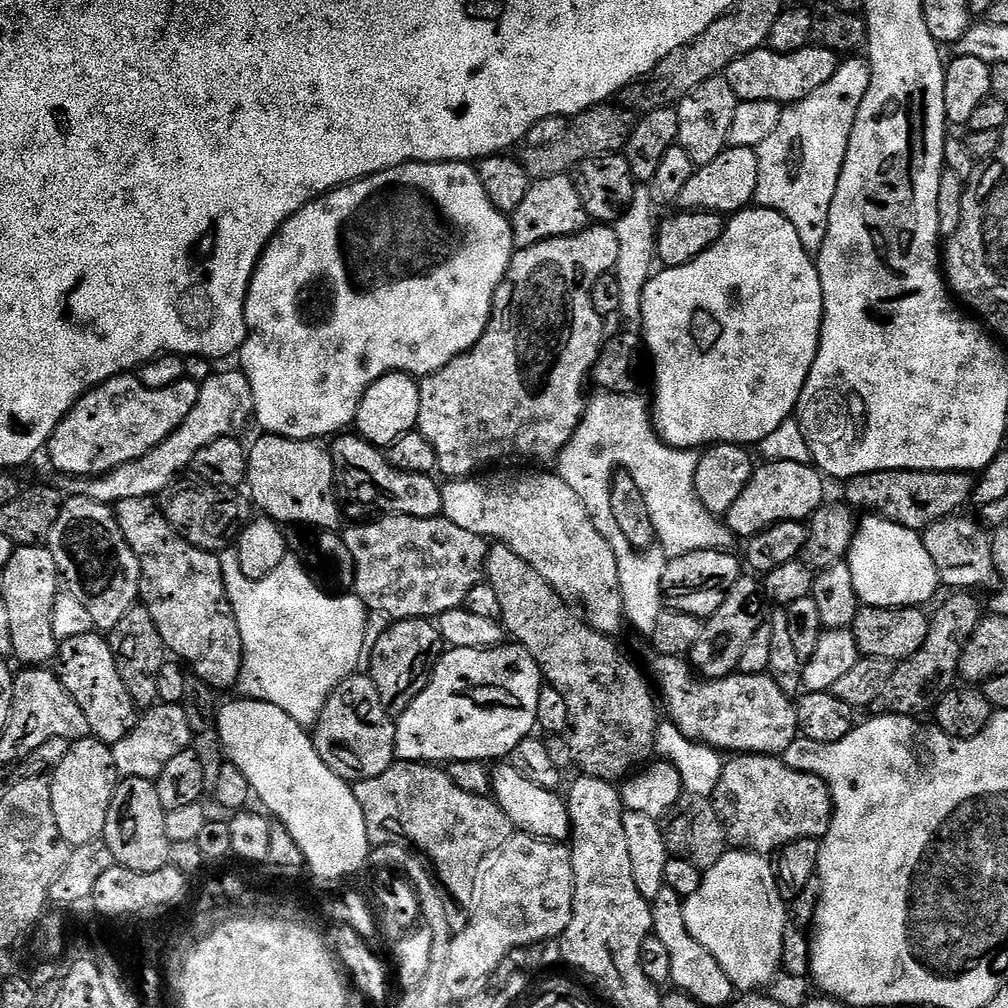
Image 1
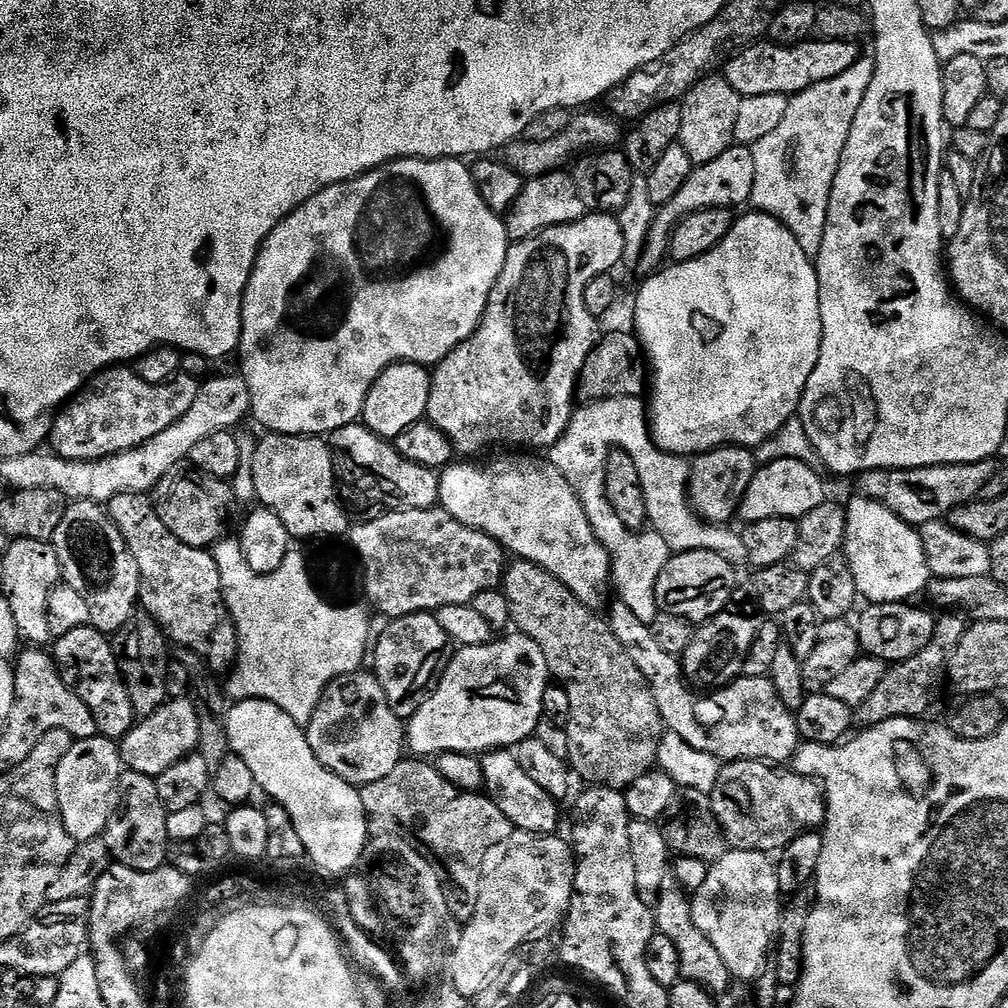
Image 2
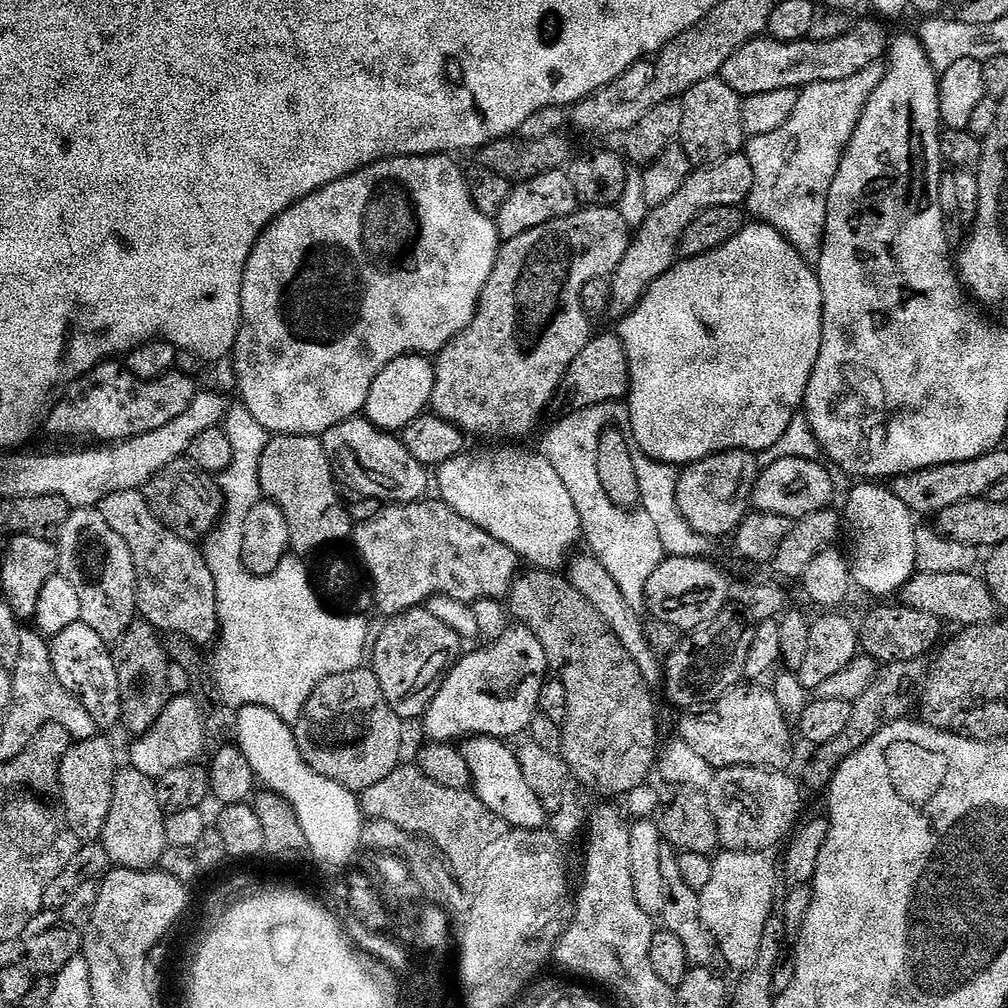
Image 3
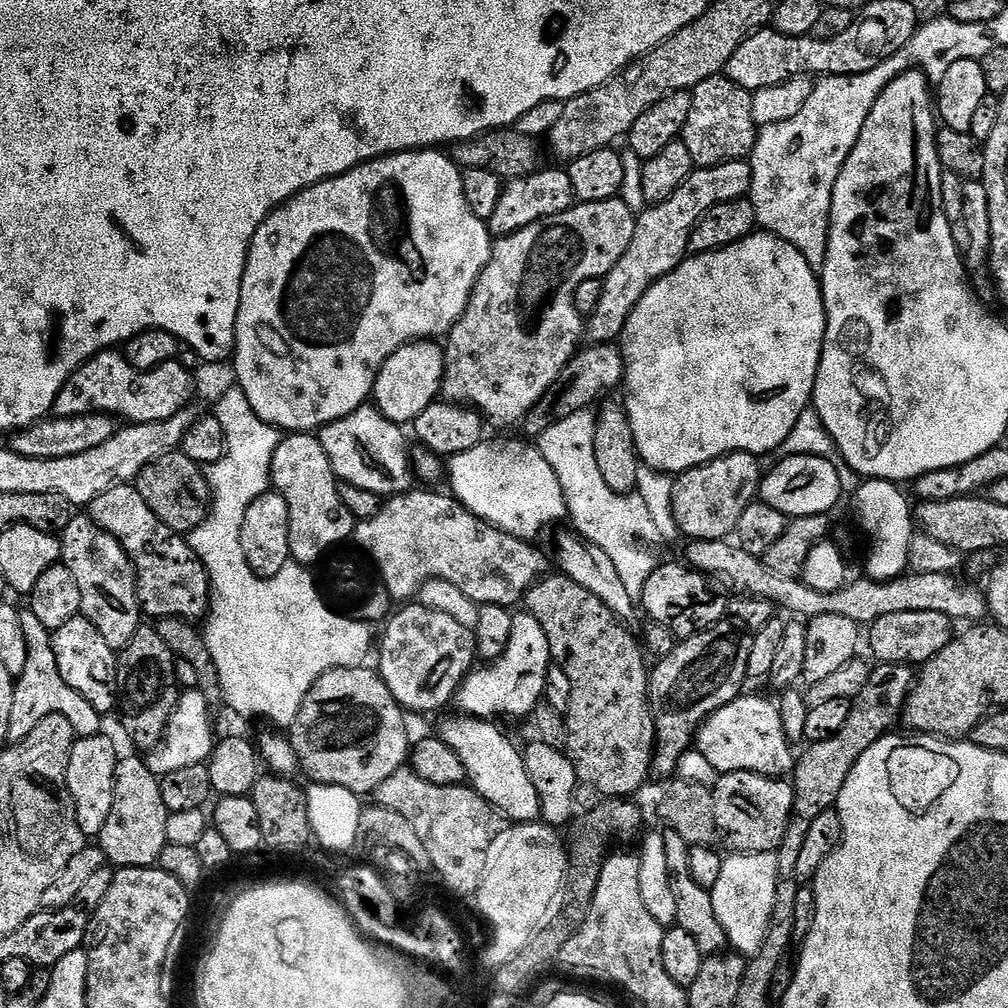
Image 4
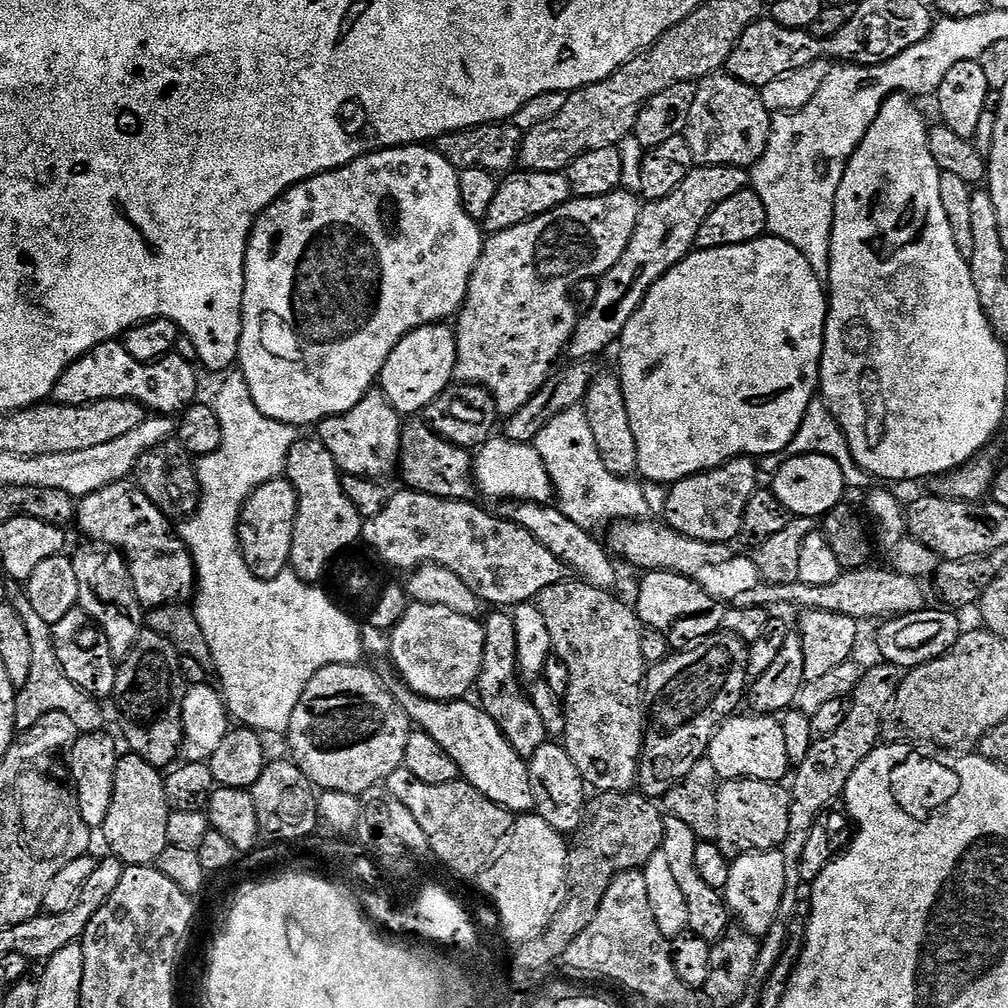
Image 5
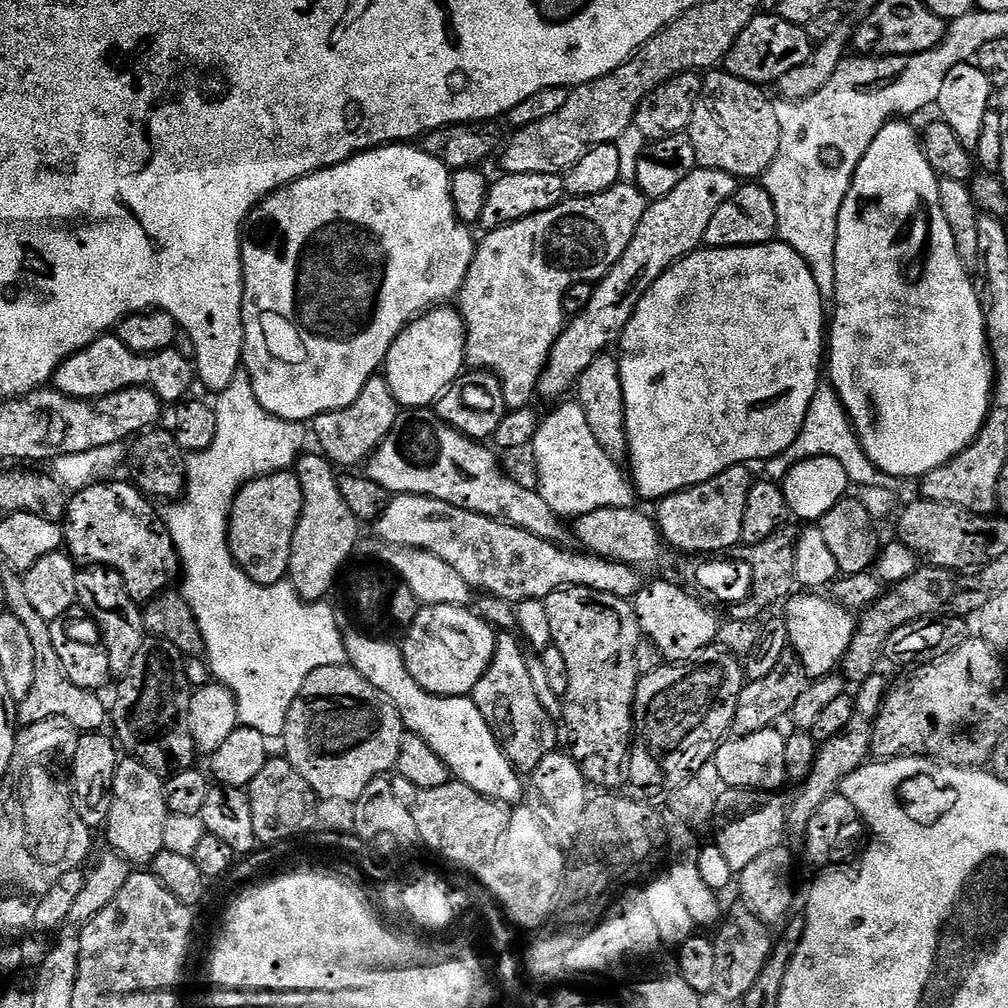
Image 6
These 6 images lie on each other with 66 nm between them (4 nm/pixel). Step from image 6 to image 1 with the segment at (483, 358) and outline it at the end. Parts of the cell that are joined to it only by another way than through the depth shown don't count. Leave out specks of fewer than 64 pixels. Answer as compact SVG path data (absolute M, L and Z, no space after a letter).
M596 222L587 228L583 228L578 234L573 236L563 236L562 238L550 238L546 242L538 242L534 246L523 250L516 250L512 253L512 261L498 286L498 290L492 299L492 317L488 320L486 330L482 338L471 348L469 352L463 352L458 358L454 358L442 370L433 372L430 376L425 376L419 381L420 385L420 405L418 406L418 422L416 428L434 446L436 455L436 467L439 475L448 477L449 481L472 478L477 475L479 468L484 468L487 464L496 464L499 460L552 460L559 457L560 452L570 442L576 427L580 425L580 420L584 417L584 383L589 383L592 375L592 368L596 364L596 359L600 356L600 349L606 343L604 336L605 321L594 310L592 301L592 287L602 274L612 272L618 262L618 234L615 227L604 222Z

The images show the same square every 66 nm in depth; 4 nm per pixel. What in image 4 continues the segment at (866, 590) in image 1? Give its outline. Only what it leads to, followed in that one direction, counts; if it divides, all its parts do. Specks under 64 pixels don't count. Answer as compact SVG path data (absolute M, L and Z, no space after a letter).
M865 479L851 497L852 508L872 545L868 548L869 580L893 580L909 571L908 555L914 535L914 508L904 497L899 483L890 480Z

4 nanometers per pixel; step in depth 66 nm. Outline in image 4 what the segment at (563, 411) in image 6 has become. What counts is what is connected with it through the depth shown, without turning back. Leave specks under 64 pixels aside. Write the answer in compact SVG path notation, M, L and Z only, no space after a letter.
M583 408L570 414L570 418L562 418L562 422L550 426L550 430L543 432L538 438L538 447L540 453L546 458L546 462L550 462L550 466L554 466L554 474L558 474L558 482L562 482L562 494L566 498L568 507L567 519L576 523L573 524L574 530L609 555L614 566L617 567L622 583L625 584L626 594L638 602L643 599L647 579L658 566L658 559L656 560L652 552L652 543L659 536L664 540L679 541L681 539L680 528L674 522L672 513L673 477L657 472L655 468L642 466L638 470L638 492L622 493L610 490L610 486L603 480L603 475L599 472L598 462L595 461L595 433L596 412Z

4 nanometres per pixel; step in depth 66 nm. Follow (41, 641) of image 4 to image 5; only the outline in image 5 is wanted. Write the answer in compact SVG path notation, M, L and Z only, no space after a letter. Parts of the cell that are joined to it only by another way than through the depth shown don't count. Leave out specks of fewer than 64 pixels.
M9 587L8 599L14 610L18 610L22 622L26 622L26 630L30 633L30 678L26 678L26 686L22 686L16 693L14 722L17 733L30 730L43 716L55 712L66 714L66 718L70 718L70 722L78 726L81 734L101 731L105 727L104 712L100 709L101 701L74 686L74 682L66 678L58 662L58 654L54 650L52 625L42 622L42 617L35 612L34 606L30 606L30 598L23 587Z

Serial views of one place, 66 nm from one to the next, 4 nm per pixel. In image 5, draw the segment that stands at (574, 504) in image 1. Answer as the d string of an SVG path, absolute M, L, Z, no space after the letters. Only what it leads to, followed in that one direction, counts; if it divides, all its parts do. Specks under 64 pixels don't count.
M490 438L475 449L474 484L495 502L548 504L554 496L552 480L538 450L533 445L510 442L503 438Z

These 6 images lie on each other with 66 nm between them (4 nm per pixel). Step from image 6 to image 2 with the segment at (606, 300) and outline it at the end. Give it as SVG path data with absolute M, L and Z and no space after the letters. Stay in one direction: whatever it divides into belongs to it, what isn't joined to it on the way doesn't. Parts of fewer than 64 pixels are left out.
M733 146L731 148L726 149L722 154L718 154L718 158L714 158L714 162L706 162L705 164L698 164L693 167L692 173L690 174L690 178L686 178L685 184L682 186L682 190L678 190L678 194L674 194L674 198L670 198L670 202L666 202L665 204L659 205L658 211L656 213L656 217L654 218L654 222L650 226L650 234L646 238L646 242L644 243L644 249L642 250L642 254L640 255L640 263L638 265L639 271L644 271L644 274L651 273L653 270L659 269L661 265L665 263L667 254L668 254L668 243L670 242L670 238L672 237L672 231L675 230L677 224L680 223L681 220L686 219L690 214L694 214L695 212L701 212L702 210L706 210L707 208L726 208L729 210L737 210L736 208L740 208L743 204L747 205L749 201L752 199L752 191L754 190L754 154L752 153L751 147L748 146Z

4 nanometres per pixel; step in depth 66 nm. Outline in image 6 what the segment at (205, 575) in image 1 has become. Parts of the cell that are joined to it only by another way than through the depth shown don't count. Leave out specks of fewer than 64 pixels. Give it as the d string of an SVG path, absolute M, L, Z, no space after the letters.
M116 478L111 482L101 482L79 489L69 499L68 514L62 521L62 527L66 551L77 565L118 570L118 574L122 574L124 585L128 587L130 598L134 598L137 604L143 606L161 592L169 591L175 585L172 583L181 579L182 565L178 550L170 538L170 530L164 525L163 515L158 511L157 505L145 496L135 483L127 483L123 484L120 478Z

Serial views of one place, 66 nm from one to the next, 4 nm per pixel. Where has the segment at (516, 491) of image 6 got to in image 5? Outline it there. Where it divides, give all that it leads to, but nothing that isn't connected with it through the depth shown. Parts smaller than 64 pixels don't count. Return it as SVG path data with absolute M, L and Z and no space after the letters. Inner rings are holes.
M420 418L412 420L403 425L400 430L400 463L398 465L399 475L404 475L404 480L413 492L425 492L431 496L437 496L443 500L468 500L471 492L474 492L474 460L469 449L459 448L457 444L444 440L437 434L431 424ZM504 502L499 505L498 512L505 520L511 520L512 523L530 530L558 562L562 562L565 569L572 568L577 577L584 583L595 588L615 589L617 561L610 555L607 547L595 540L593 533L589 529L578 526L577 522L570 522L566 514L562 514L559 507L549 506L548 504L530 504L527 502Z

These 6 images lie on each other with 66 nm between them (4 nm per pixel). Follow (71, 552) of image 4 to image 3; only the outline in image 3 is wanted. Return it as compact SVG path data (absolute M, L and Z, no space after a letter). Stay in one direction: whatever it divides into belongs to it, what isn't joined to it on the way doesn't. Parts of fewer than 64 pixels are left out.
M99 507L72 508L54 543L60 551L59 571L74 582L74 590L82 601L82 623L90 626L90 630L95 630L109 644L116 643L138 616L136 567L130 546L126 546L110 522L102 518Z

